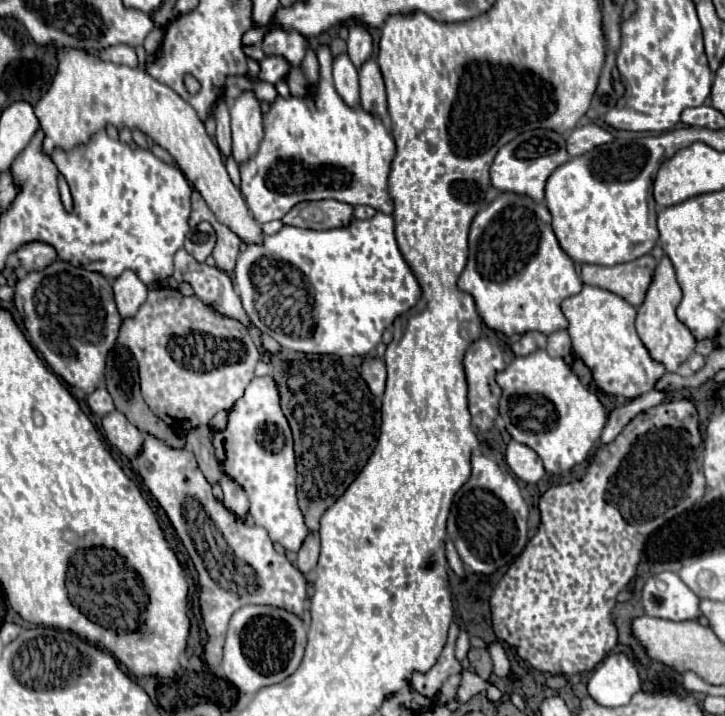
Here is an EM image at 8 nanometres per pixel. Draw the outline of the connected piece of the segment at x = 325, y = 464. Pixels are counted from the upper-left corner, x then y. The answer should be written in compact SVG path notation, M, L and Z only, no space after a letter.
M281 350L271 354L271 376L279 388L279 404L289 420L295 440L297 456L297 496L299 506L305 514L305 524L311 532L319 530L321 514L351 486L357 474L365 468L365 462L371 458L379 434L381 434L381 398L375 398L361 378L361 372L353 358L325 356L325 354L303 354L293 350Z

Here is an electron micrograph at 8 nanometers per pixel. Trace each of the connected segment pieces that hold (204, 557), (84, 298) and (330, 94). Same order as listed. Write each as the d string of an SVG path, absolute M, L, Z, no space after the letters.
M145 434L143 446L137 454L137 470L167 512L199 572L199 604L209 634L203 658L211 670L219 668L229 618L241 606L271 604L301 616L307 598L305 576L285 556L275 552L265 528L245 526L241 518L225 510L225 506L213 496L211 484L199 470L191 450L171 448L159 438L153 438L153 434Z
M55 260L47 268L27 272L17 280L13 302L23 318L31 346L45 358L51 370L67 384L87 394L93 392L103 380L107 352L113 348L121 328L121 316L107 278L99 272Z
M327 44L317 46L317 60L319 60L317 86L311 90L311 94L301 98L277 96L277 100L271 104L271 110L263 116L265 138L259 146L259 152L253 158L249 158L245 166L239 164L241 194L245 196L247 206L259 224L281 220L295 204L305 200L339 200L351 206L365 204L383 214L393 212L393 198L389 196L387 190L387 176L391 160L395 156L395 140L377 114L367 112L361 104L347 106L343 98L335 92L331 76L333 54Z

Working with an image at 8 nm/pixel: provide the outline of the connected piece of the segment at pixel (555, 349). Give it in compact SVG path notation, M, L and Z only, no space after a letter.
M557 330L547 340L547 352L551 356L565 358L565 356L571 354L571 348L573 348L573 344L571 344L571 338L569 338L569 332L567 330Z

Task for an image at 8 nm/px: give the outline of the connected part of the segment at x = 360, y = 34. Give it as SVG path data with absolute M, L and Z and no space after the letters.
M353 24L349 26L349 38L347 38L347 54L351 62L359 68L373 52L373 38L365 24Z

